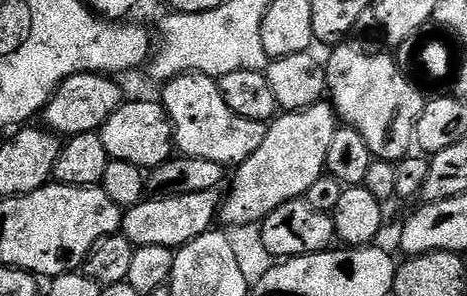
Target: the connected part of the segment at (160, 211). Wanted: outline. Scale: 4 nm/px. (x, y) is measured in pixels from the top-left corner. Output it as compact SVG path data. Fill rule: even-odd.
M213 190L192 192L189 196L147 198L124 213L121 232L136 248L148 246L175 250L212 229L216 225L220 205L220 195Z

